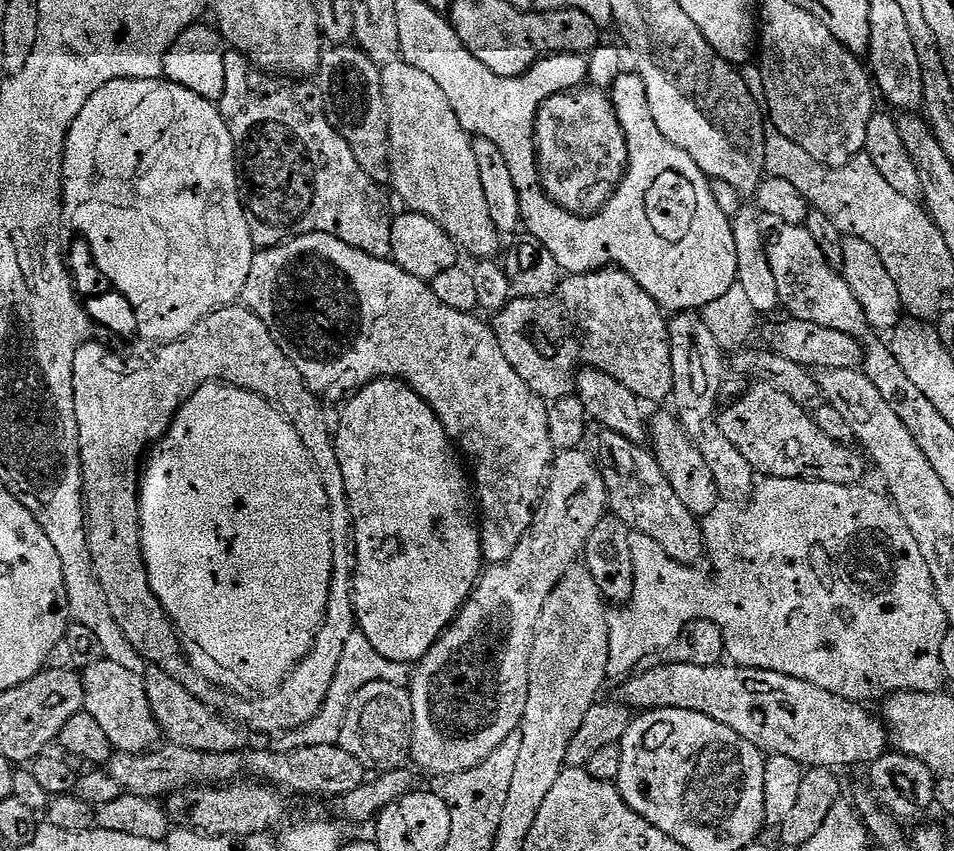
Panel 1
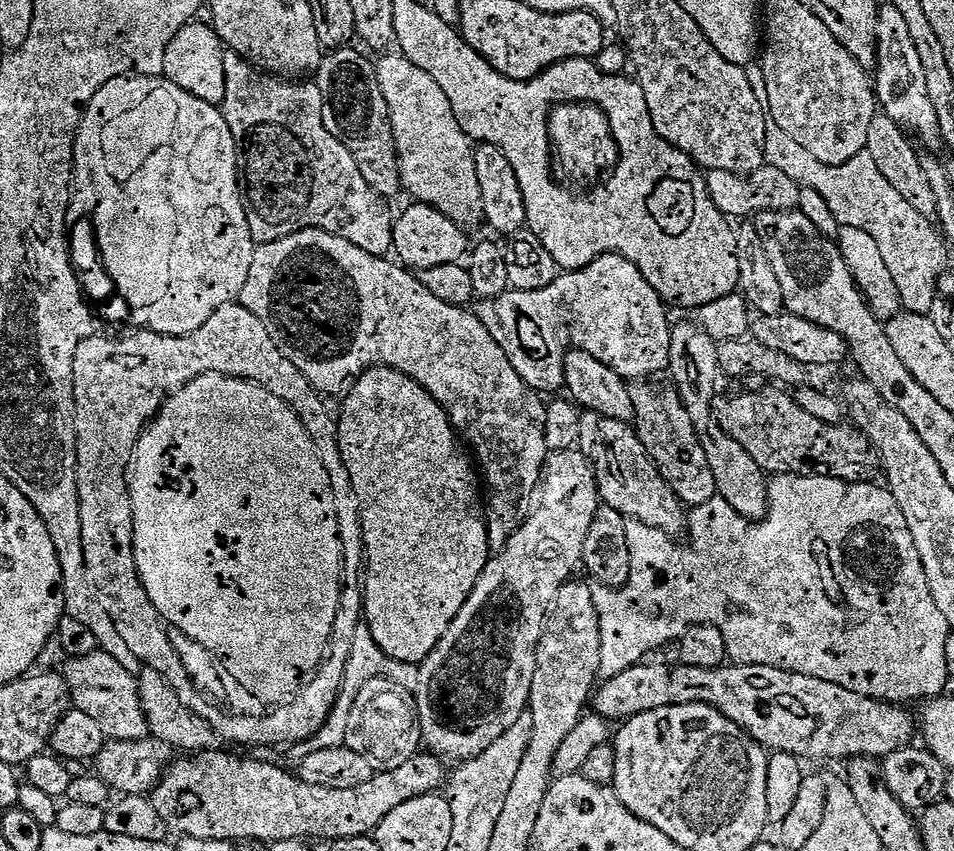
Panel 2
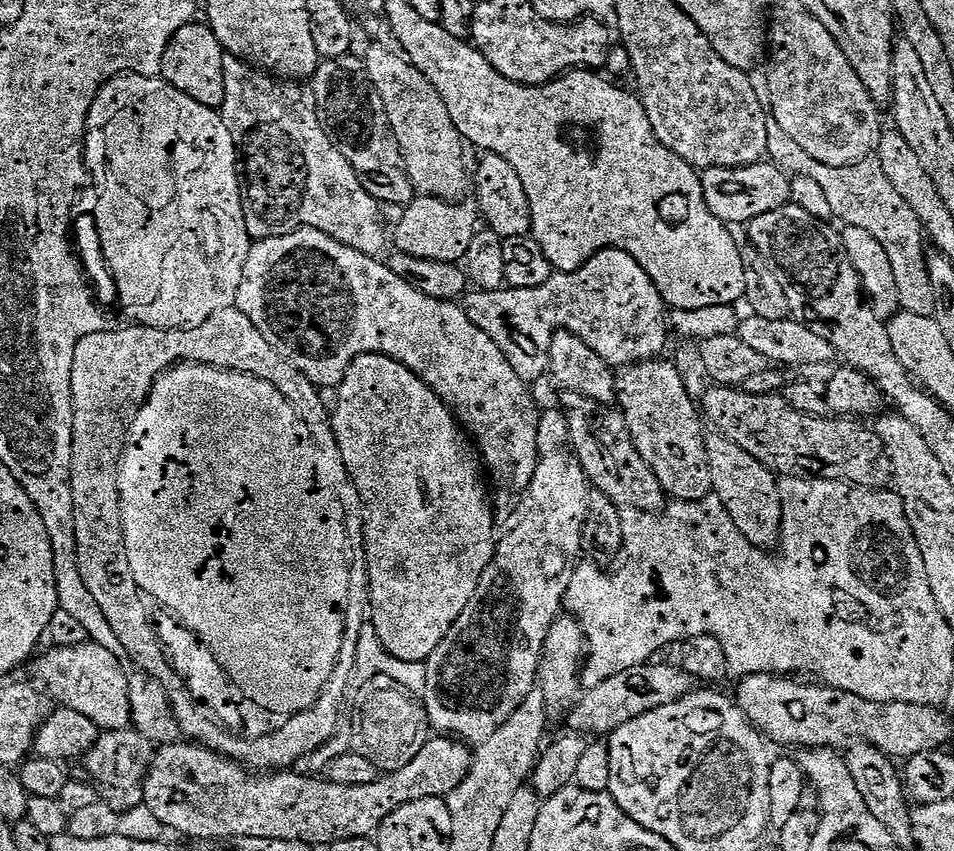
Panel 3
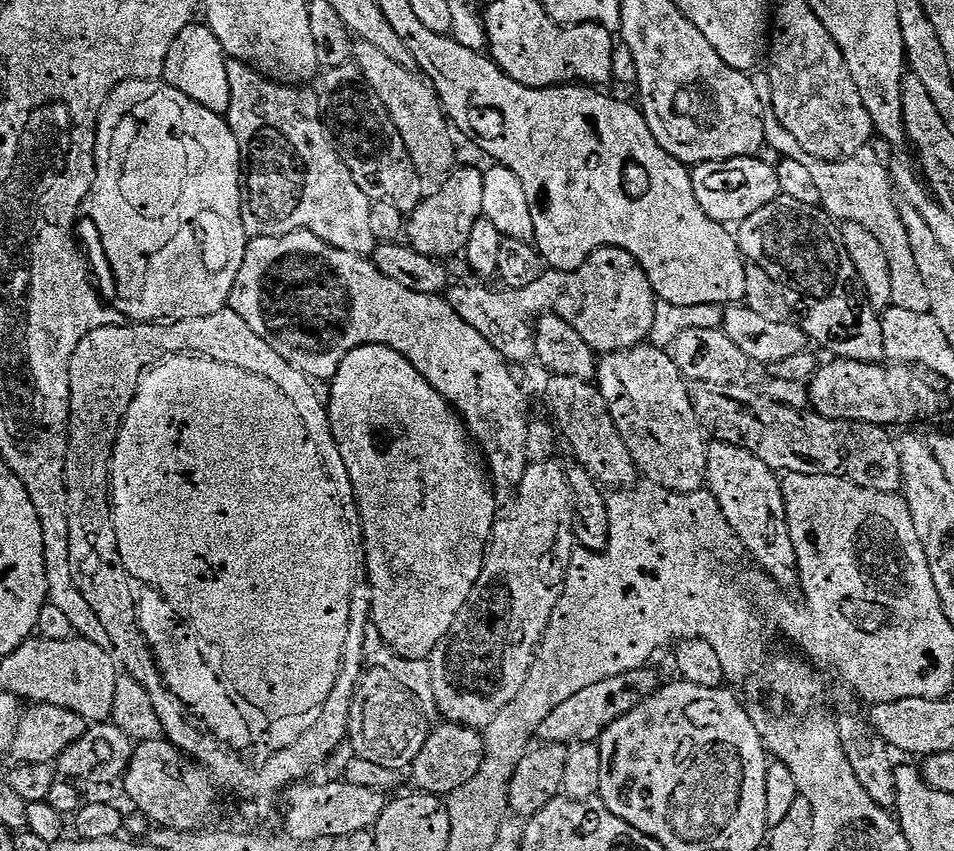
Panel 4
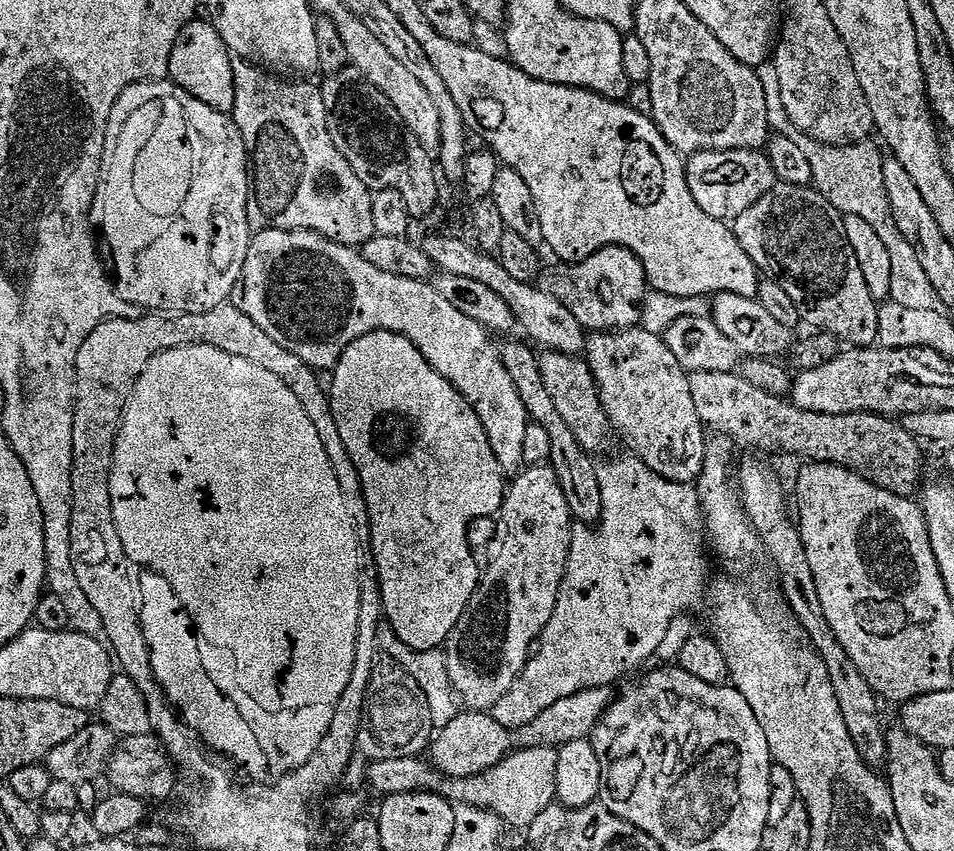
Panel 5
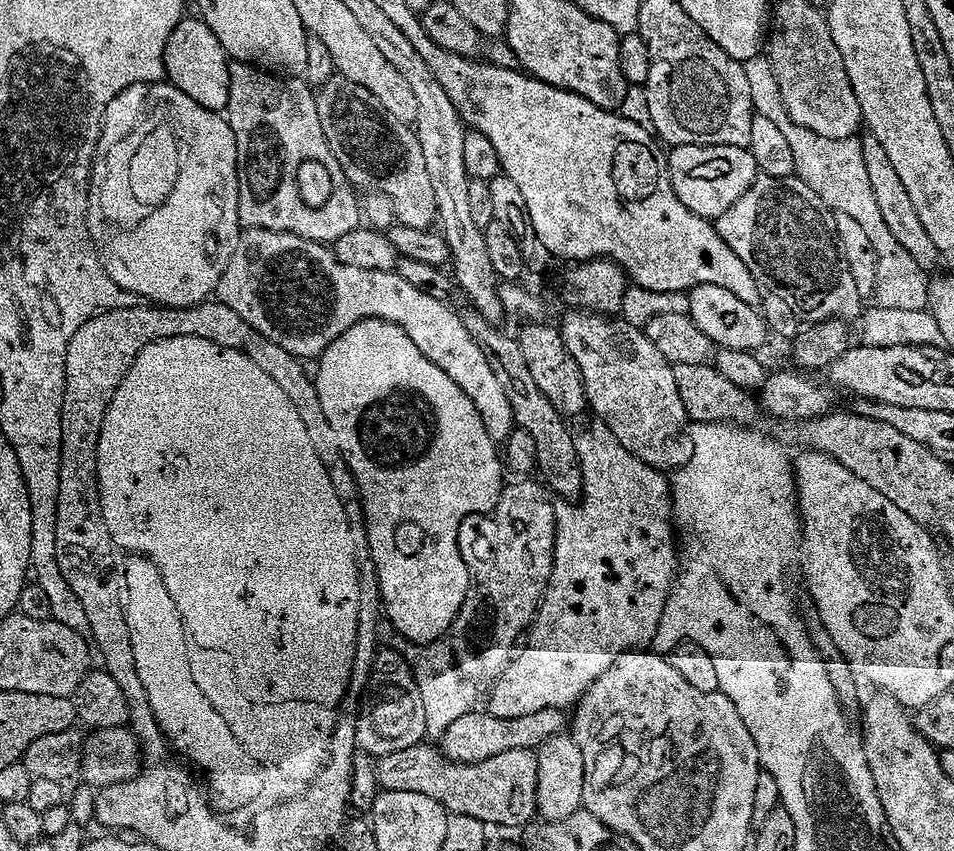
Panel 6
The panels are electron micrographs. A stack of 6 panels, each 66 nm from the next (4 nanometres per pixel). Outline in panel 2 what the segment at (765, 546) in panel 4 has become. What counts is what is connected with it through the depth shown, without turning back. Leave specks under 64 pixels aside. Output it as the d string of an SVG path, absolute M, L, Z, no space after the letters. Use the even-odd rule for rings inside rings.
M677 323L673 327L670 338L670 362L668 363L670 376L676 379L674 387L680 393L680 400L694 422L702 450L706 450L706 462L710 462L710 470L714 474L718 495L726 502L732 501L732 504L736 504L740 512L748 512L748 516L760 516L760 512L764 512L769 477L760 469L758 462L754 462L754 458L750 458L750 454L746 454L746 450L742 450L742 446L738 446L734 438L730 438L730 434L722 431L717 420L708 420L708 408L704 408L704 404L700 404L700 400L692 396L692 384L696 384L696 380L688 376L688 368L720 368L717 349L717 341L712 340L709 334L696 324Z

